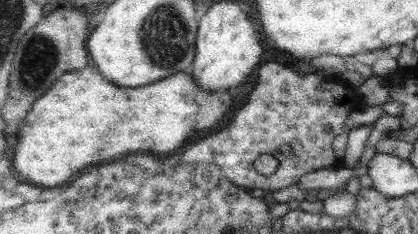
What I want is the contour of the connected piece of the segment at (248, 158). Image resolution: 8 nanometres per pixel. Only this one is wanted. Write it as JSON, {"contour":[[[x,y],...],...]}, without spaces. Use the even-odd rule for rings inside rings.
{"contour":[[[271,62],[271,64],[263,66],[259,74],[261,76],[259,76],[257,90],[252,91],[248,102],[236,113],[234,120],[222,131],[201,139],[197,144],[190,144],[180,162],[219,164],[225,175],[235,185],[247,187],[250,190],[261,188],[271,192],[299,184],[301,178],[309,172],[340,165],[341,160],[335,152],[335,140],[343,134],[344,124],[347,124],[347,120],[351,120],[351,116],[355,116],[355,112],[359,112],[359,108],[363,108],[363,99],[355,97],[351,100],[351,95],[355,95],[353,90],[346,89],[335,82],[329,82],[326,75],[323,77],[313,74],[313,76],[297,77],[295,72],[291,72],[287,66],[283,66],[279,62]],[[281,146],[291,146],[295,150],[295,155],[293,157],[285,155],[281,151]],[[263,154],[275,155],[281,161],[279,170],[271,176],[259,174],[259,170],[257,170],[257,159]]]}

